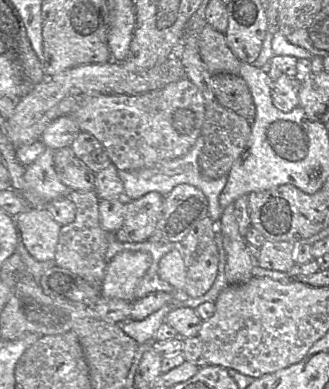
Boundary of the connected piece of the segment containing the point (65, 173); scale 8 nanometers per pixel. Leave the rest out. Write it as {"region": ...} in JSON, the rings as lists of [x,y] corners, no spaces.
{"region":[[[71,146],[54,150],[55,170],[70,191],[95,191],[96,174],[76,157]]]}

